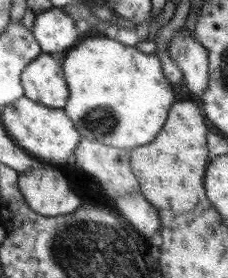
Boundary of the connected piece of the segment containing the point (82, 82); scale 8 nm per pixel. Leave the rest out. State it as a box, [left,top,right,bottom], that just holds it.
[60,36,174,150]

